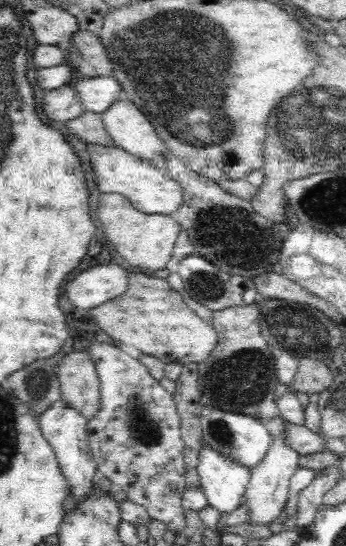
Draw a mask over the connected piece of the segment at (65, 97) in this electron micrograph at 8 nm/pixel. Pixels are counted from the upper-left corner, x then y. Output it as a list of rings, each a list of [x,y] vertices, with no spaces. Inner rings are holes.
[[[71,87],[45,92],[40,100],[40,112],[50,122],[66,122],[76,118],[82,111],[79,102],[75,100]]]

